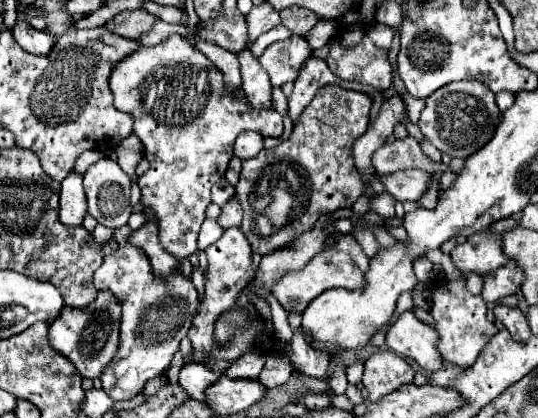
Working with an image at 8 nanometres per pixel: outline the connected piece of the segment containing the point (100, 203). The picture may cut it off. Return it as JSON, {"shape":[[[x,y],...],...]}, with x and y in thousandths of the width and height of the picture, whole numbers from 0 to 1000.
{"shape":[[[190,376],[156,419],[164,510],[204,548],[234,538],[238,519],[245,514],[242,443],[245,428],[219,400],[219,390]]]}

